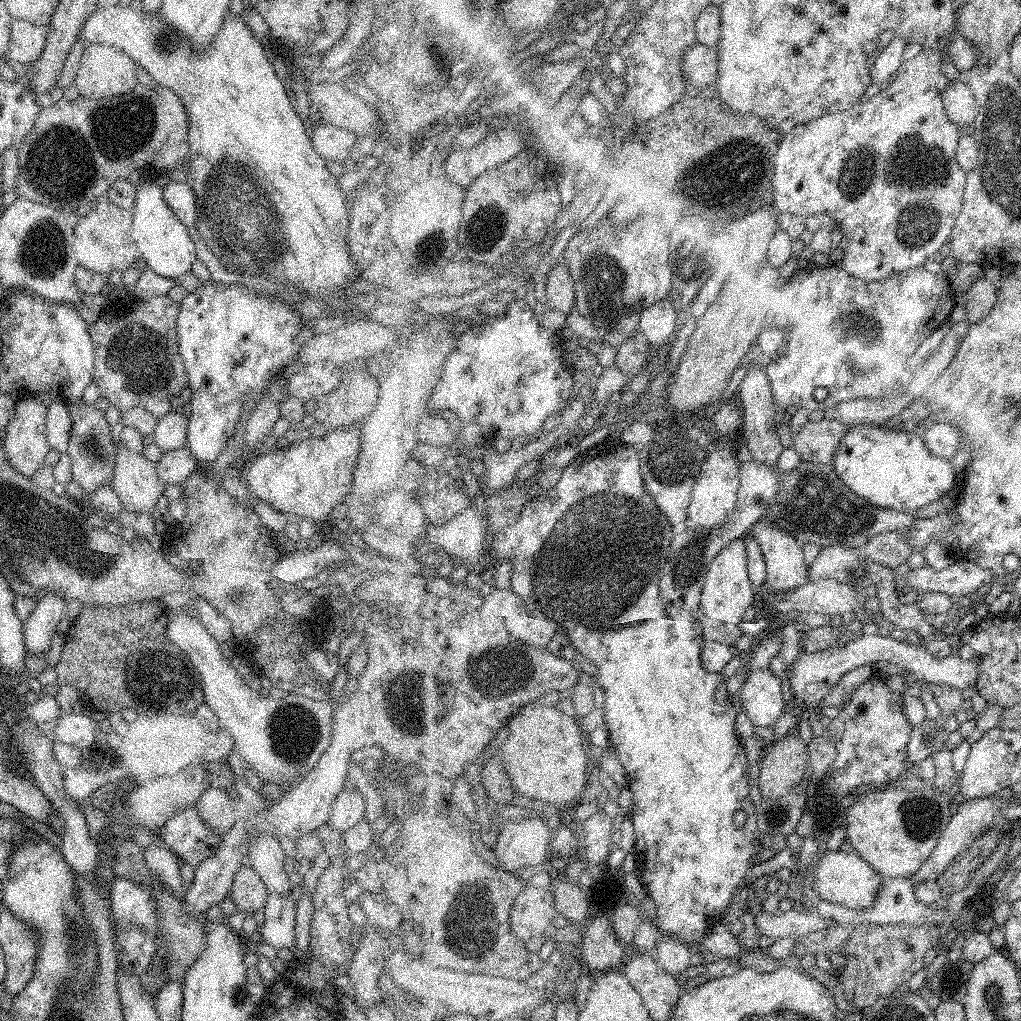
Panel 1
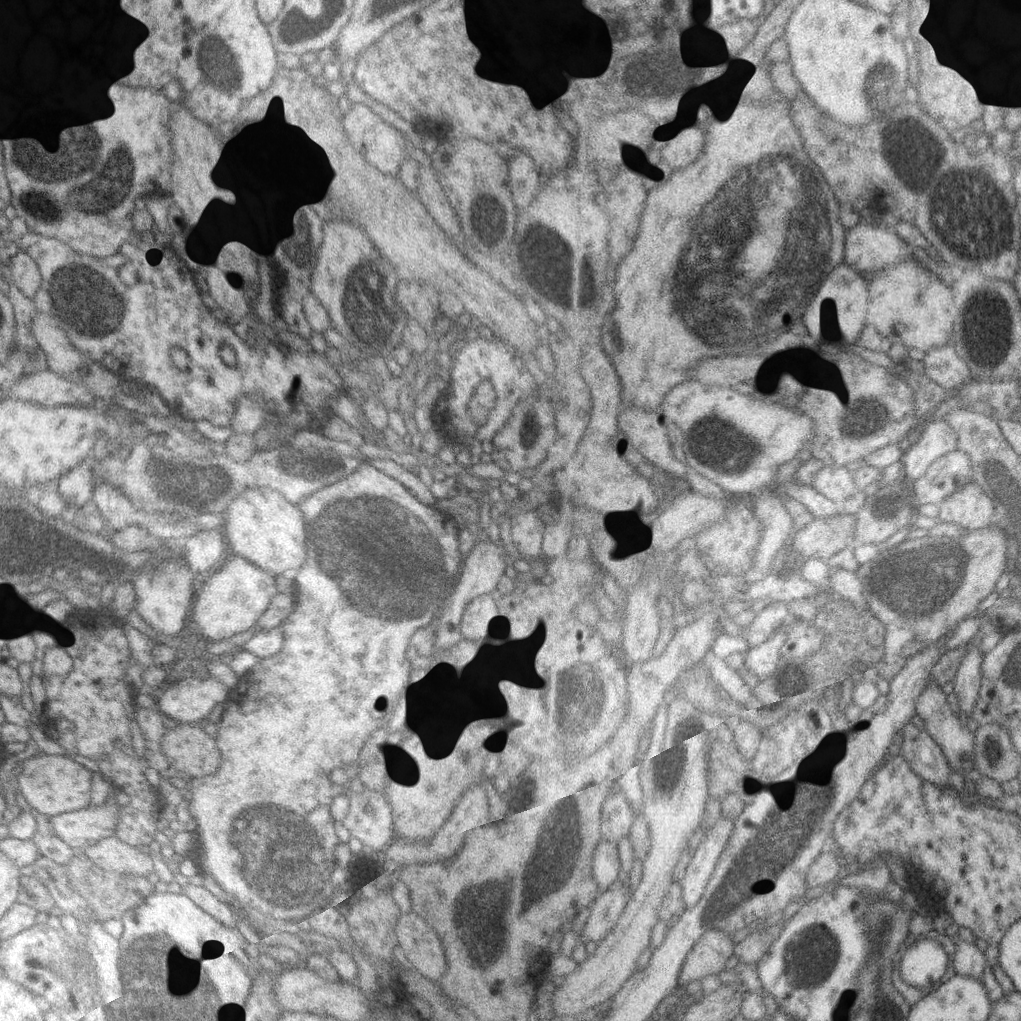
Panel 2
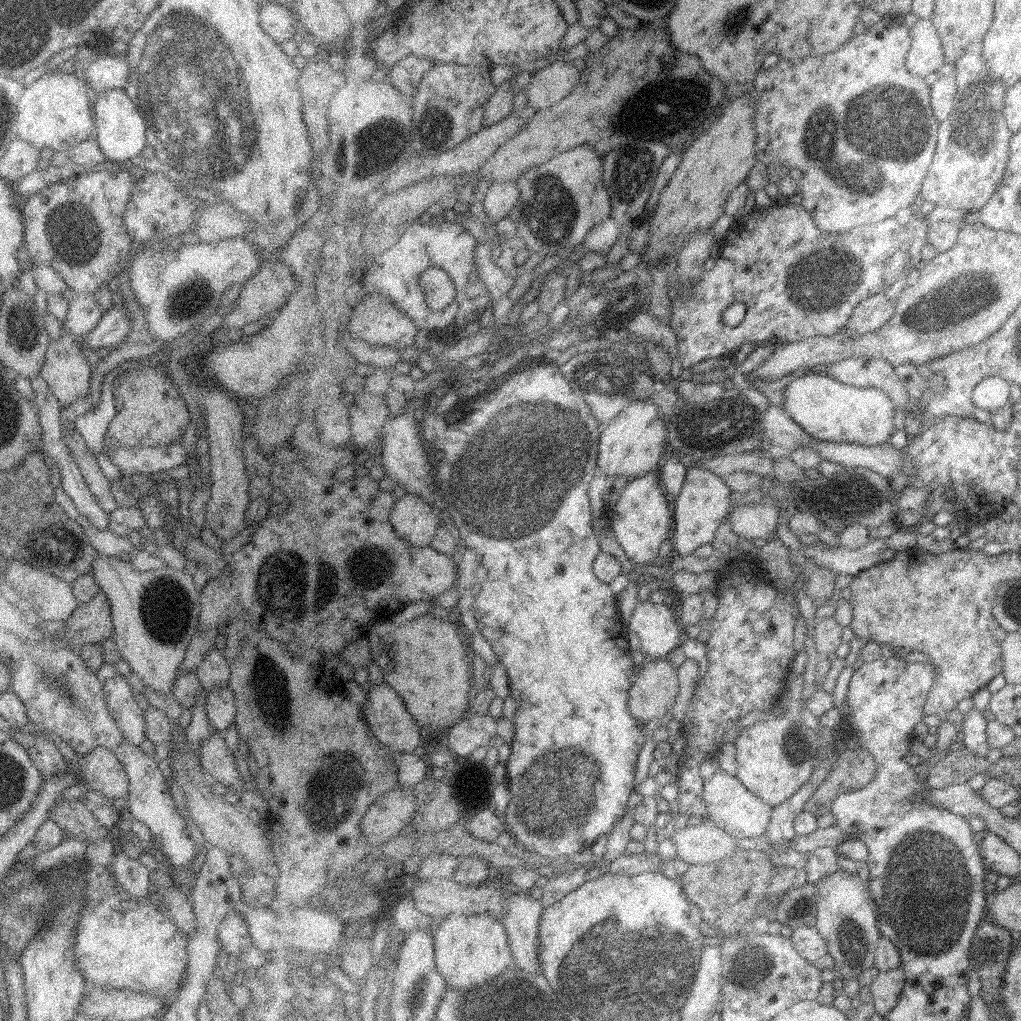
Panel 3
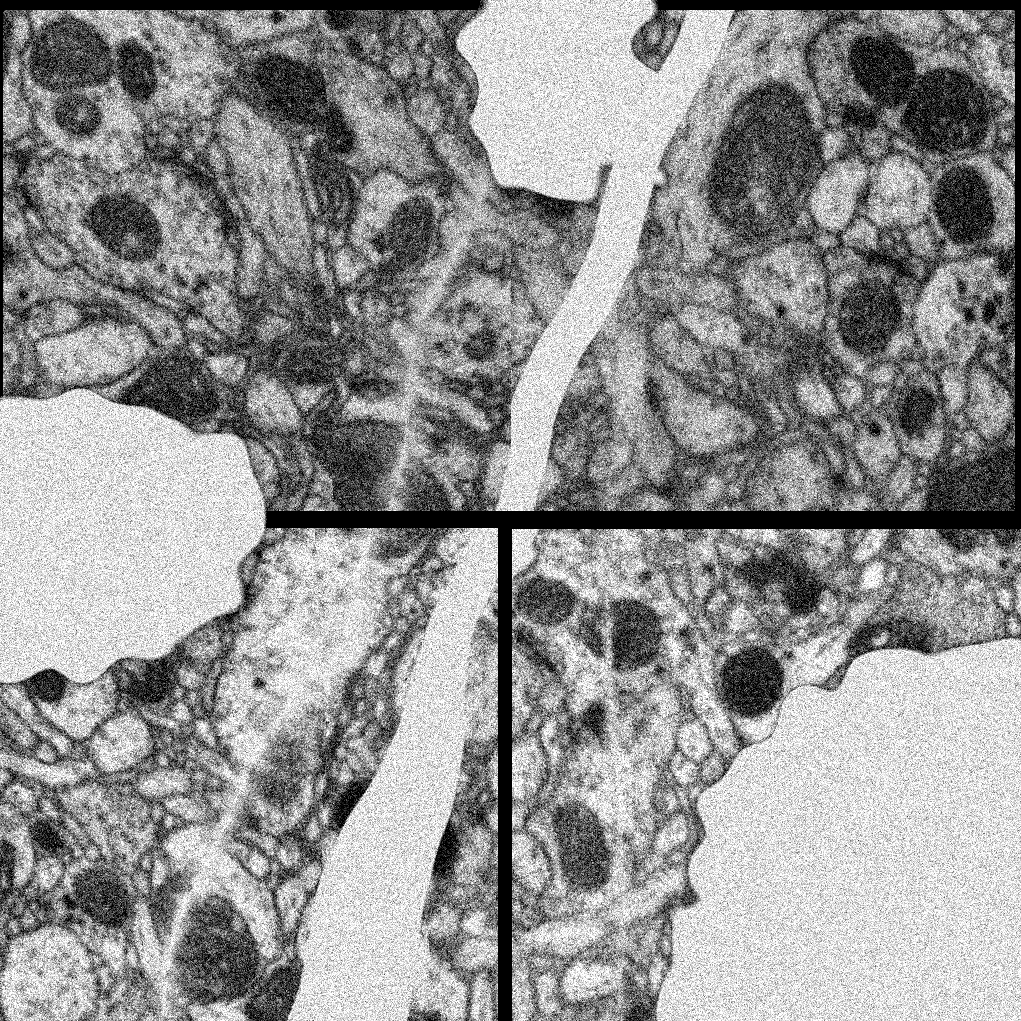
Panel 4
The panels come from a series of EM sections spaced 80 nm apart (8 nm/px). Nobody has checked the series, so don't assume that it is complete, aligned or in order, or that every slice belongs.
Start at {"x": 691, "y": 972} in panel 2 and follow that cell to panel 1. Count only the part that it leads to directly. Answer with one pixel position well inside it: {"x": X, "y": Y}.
{"x": 249, "y": 895}

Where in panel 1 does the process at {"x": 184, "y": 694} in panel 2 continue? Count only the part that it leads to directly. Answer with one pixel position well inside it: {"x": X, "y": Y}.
{"x": 761, "y": 696}

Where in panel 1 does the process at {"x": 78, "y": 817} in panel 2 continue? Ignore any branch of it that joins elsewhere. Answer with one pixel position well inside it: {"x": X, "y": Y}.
{"x": 845, "y": 878}

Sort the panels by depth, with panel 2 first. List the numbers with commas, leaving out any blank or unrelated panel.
2, 3, 4, 1

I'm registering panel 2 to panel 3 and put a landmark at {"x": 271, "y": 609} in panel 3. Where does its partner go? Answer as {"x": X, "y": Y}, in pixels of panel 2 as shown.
{"x": 586, "y": 726}

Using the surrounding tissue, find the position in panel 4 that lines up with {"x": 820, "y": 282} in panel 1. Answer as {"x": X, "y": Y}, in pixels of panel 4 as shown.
{"x": 168, "y": 178}

